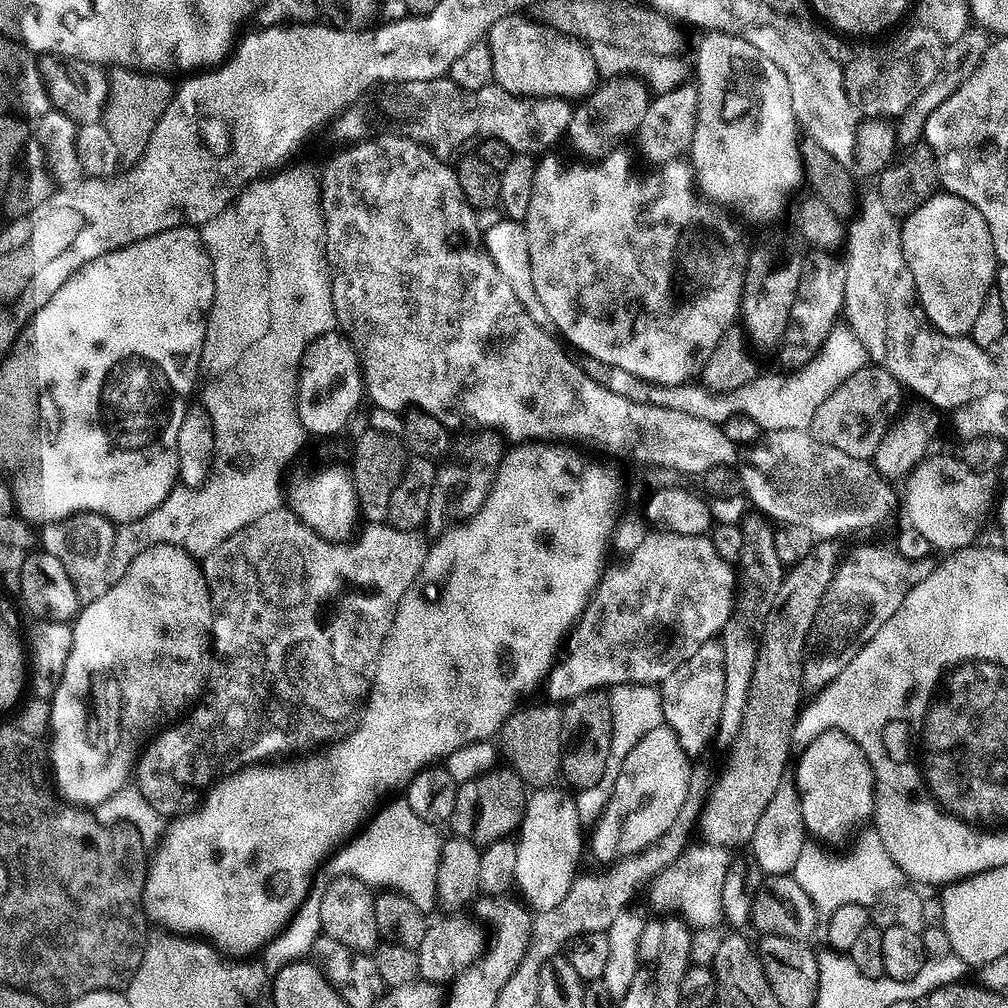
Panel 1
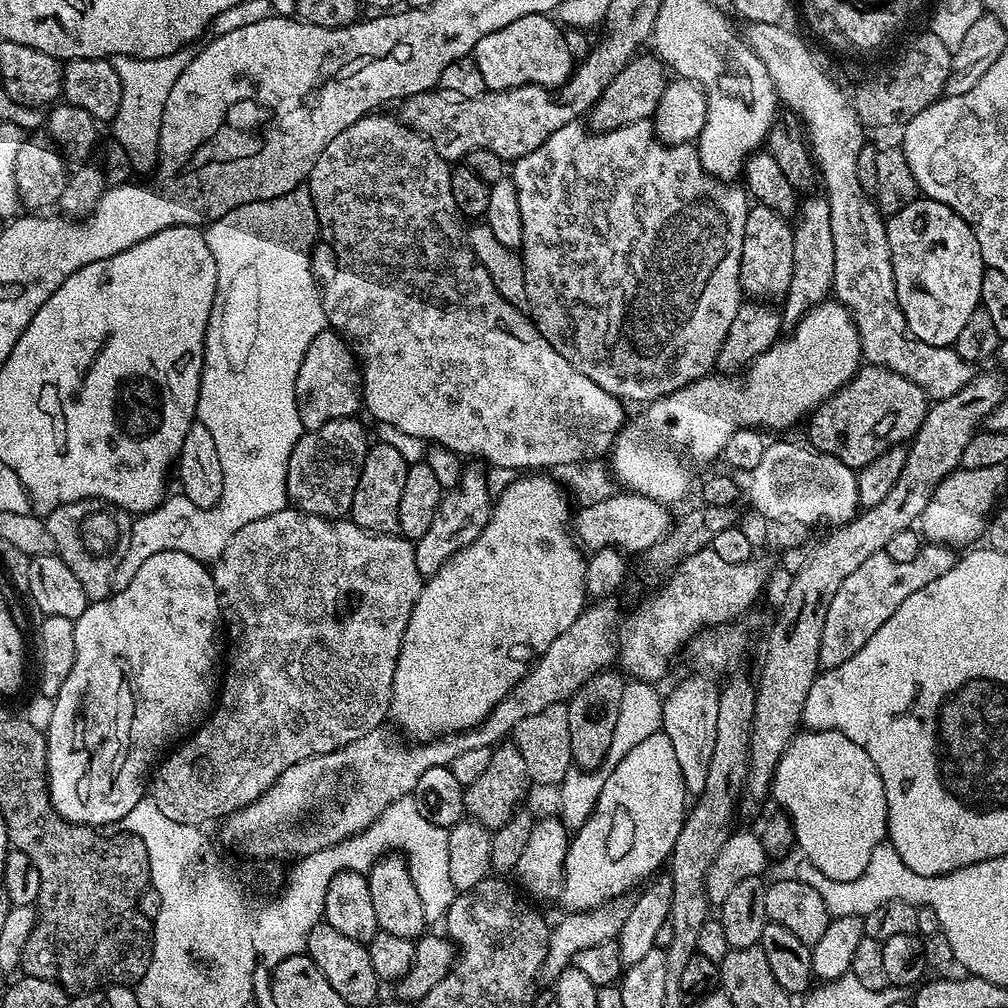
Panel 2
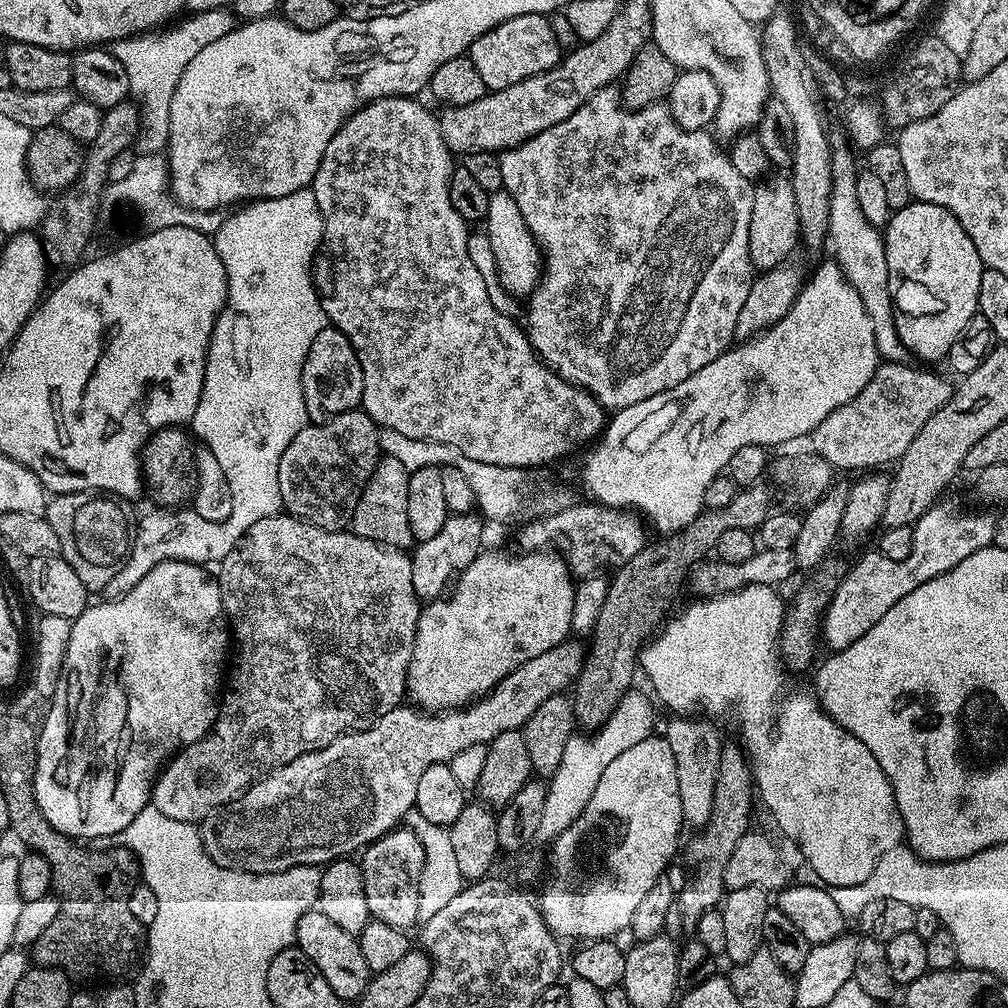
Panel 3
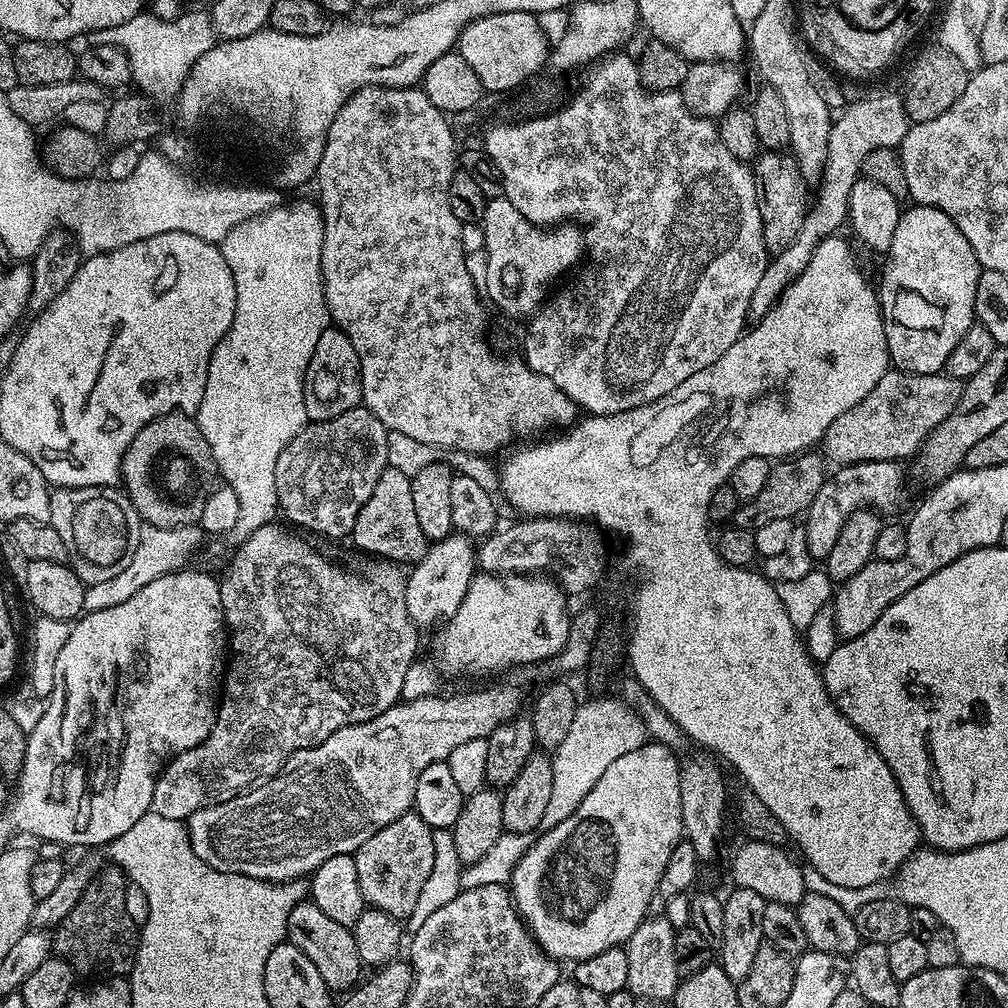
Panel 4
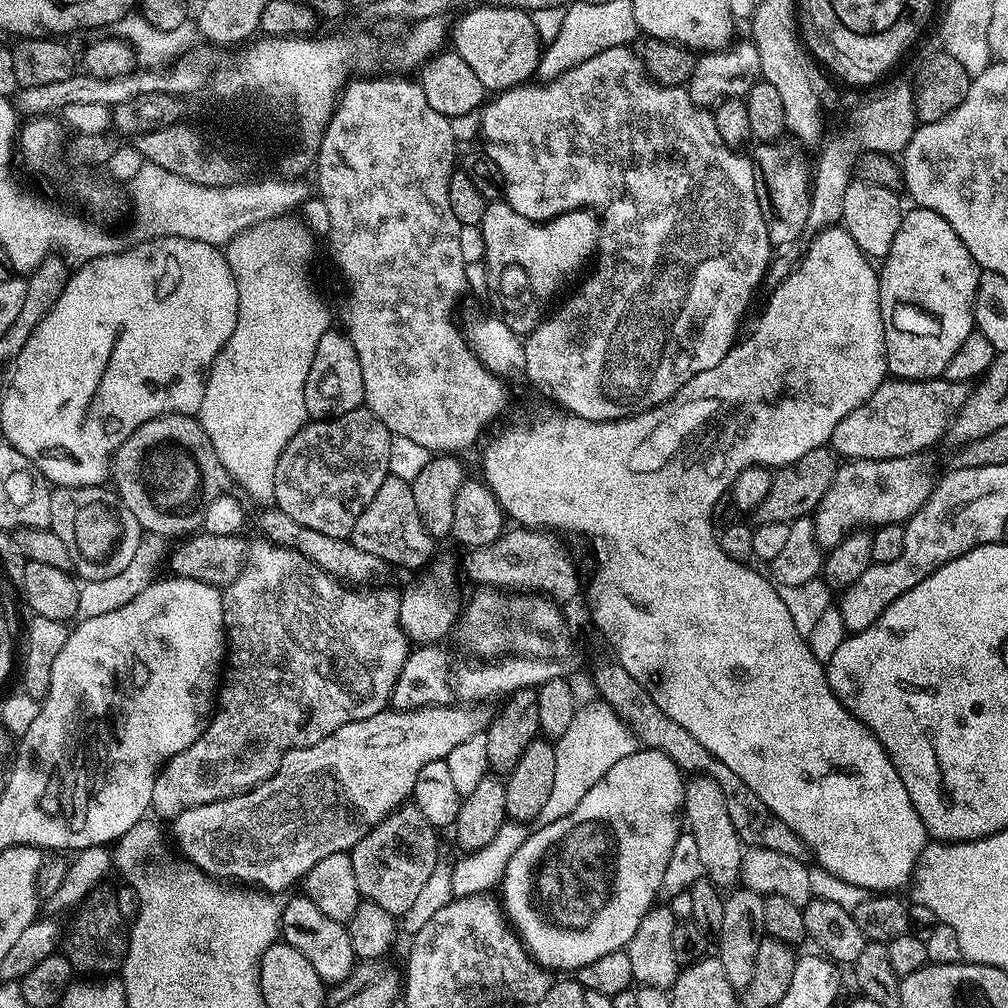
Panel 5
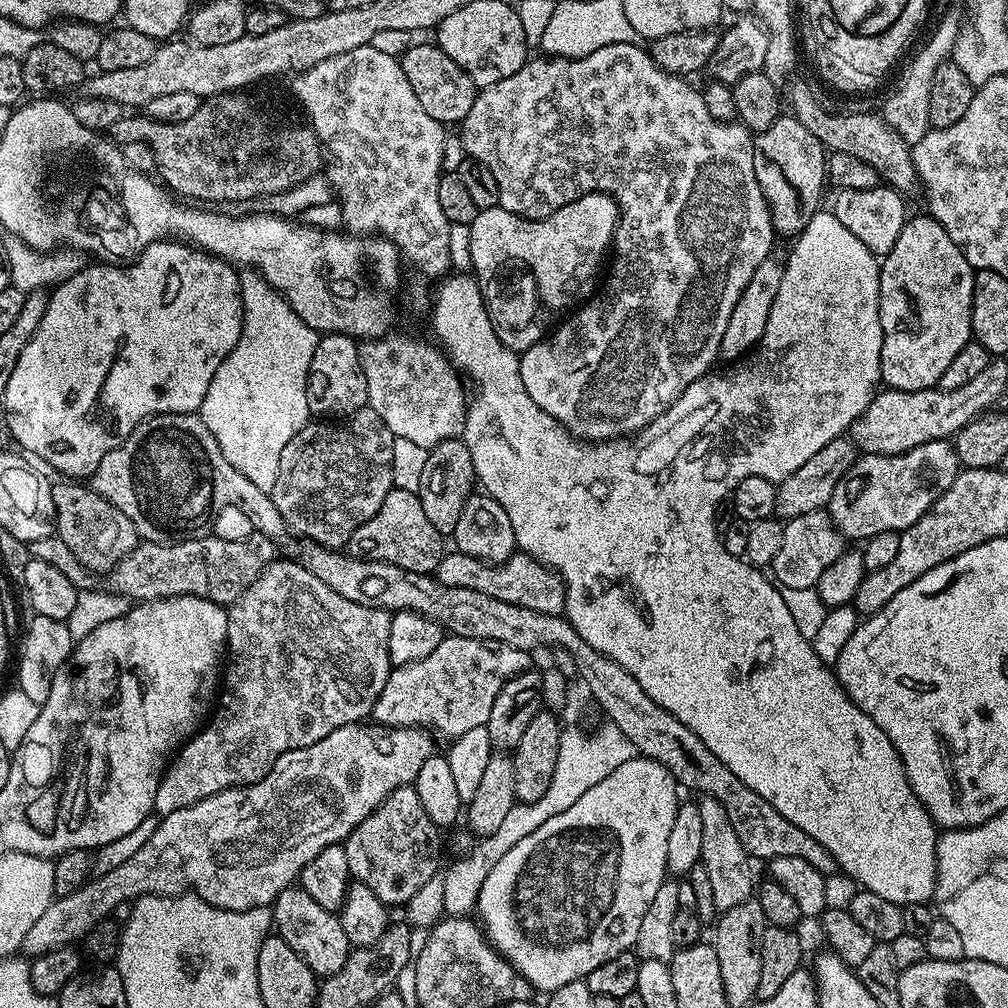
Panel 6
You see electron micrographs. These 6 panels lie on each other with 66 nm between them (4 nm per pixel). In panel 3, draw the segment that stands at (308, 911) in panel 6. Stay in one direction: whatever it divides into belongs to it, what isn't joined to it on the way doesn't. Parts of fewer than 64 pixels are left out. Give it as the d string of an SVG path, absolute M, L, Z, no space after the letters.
M315 908L299 919L296 944L314 962L340 1000L354 1002L360 998L371 980L372 973L362 955L359 939L353 933L335 925L326 914Z

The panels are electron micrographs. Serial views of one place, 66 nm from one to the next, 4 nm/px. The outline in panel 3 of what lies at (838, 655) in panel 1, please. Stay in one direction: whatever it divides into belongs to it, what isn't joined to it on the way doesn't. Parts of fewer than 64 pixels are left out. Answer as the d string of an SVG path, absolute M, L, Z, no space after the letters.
M937 502L933 504L922 518L911 525L914 546L902 562L893 562L878 550L868 552L848 573L844 581L831 593L828 609L822 614L822 640L829 644L832 652L840 652L846 646L854 646L874 622L882 619L882 614L894 606L910 590L918 590L930 578L938 578L938 574L946 574L962 558L970 558L978 550L989 547L996 539L995 515L988 512L964 512L959 516L952 504Z

